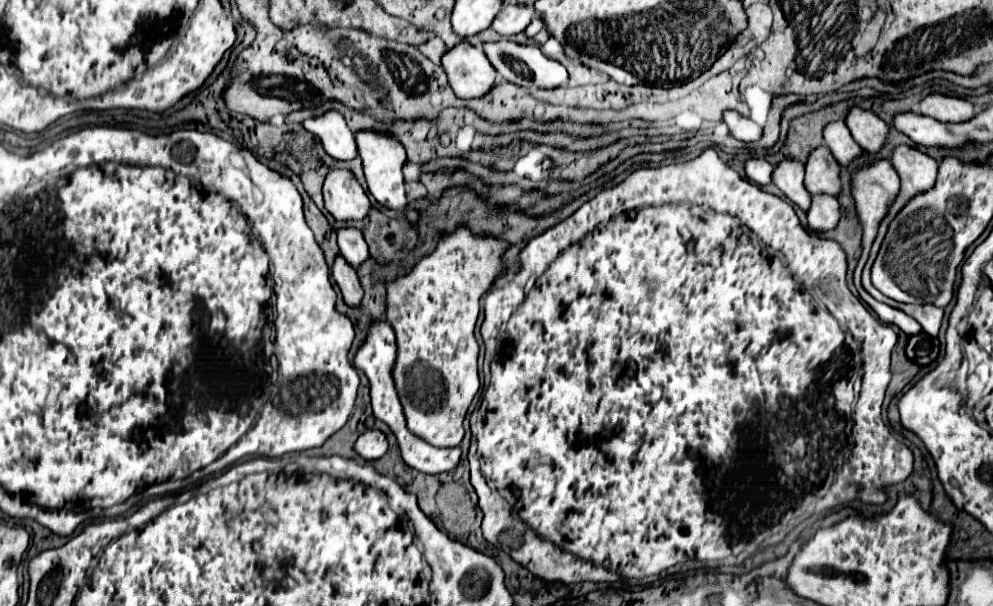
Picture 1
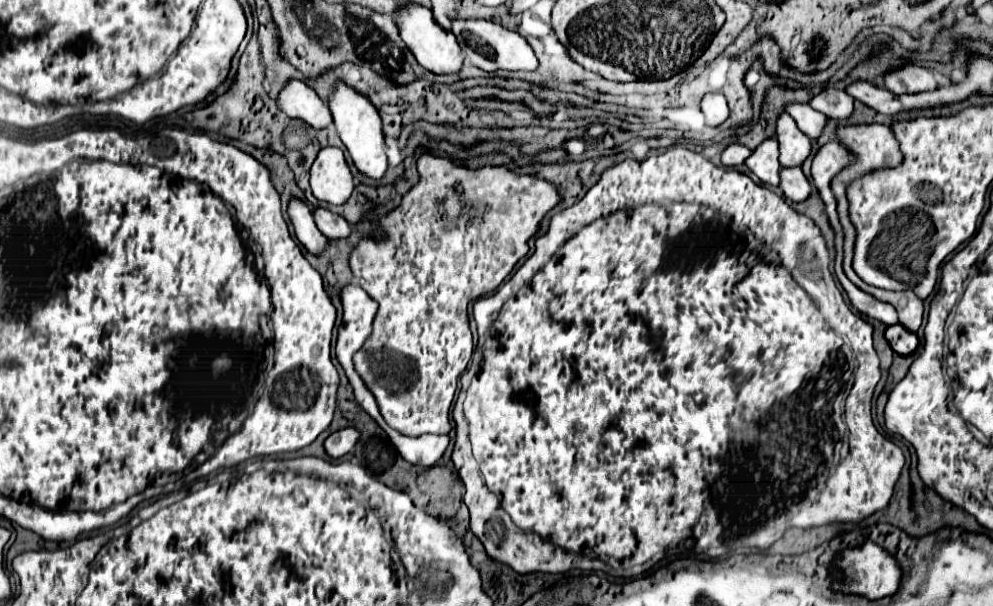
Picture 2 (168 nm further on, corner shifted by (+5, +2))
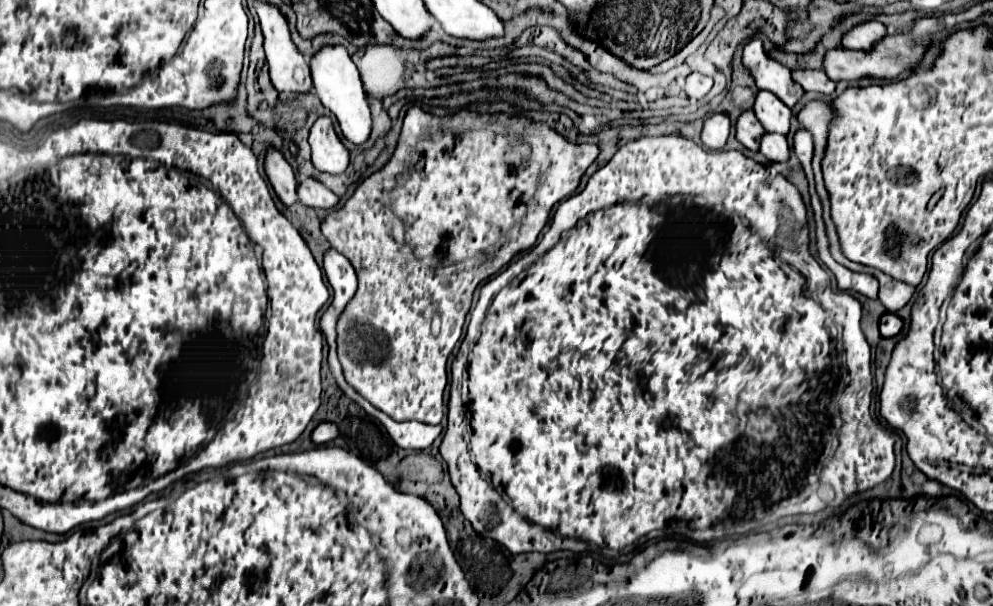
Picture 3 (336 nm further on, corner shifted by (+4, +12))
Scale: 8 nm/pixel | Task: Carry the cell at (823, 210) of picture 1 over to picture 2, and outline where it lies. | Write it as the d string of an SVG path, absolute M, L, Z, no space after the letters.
M790 166L790 168L784 168L780 170L780 190L784 192L784 196L788 200L794 200L794 202L802 202L808 198L812 186L808 182L808 178L804 176L802 168L796 168L796 166Z

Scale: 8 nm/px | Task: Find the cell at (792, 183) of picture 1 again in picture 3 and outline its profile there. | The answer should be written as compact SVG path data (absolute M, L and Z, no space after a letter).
M743 112L737 120L737 140L749 148L751 152L759 152L759 144L761 144L761 138L765 136L767 132L763 130L763 126L759 126L759 120L755 118L753 112Z

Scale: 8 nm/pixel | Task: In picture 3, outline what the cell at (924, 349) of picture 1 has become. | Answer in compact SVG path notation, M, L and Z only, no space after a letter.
M885 312L885 314L881 316L879 330L881 330L881 336L883 336L883 338L893 338L893 336L901 334L901 330L903 330L903 320L901 320L897 314Z

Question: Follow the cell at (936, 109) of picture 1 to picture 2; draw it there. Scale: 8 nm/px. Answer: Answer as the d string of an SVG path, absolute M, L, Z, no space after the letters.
M904 64L900 68L888 70L884 76L884 86L894 92L894 94L904 94L904 92L920 92L920 90L934 90L938 82L934 76L916 64Z

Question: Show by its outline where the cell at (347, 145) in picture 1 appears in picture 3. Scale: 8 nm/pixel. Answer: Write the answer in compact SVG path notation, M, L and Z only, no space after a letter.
M255 2L255 10L259 14L261 30L263 30L263 36L265 36L265 56L267 56L267 62L271 66L269 68L271 70L271 82L277 88L277 92L289 92L289 94L309 94L309 92L313 92L309 64L307 64L305 56L291 42L285 16L275 6L263 4L263 2Z

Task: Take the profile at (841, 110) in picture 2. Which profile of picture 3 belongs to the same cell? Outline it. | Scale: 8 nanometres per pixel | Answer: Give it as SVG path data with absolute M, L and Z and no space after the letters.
M795 70L793 80L803 86L805 92L819 92L819 94L833 94L837 88L837 82L827 78L825 72L819 70Z

